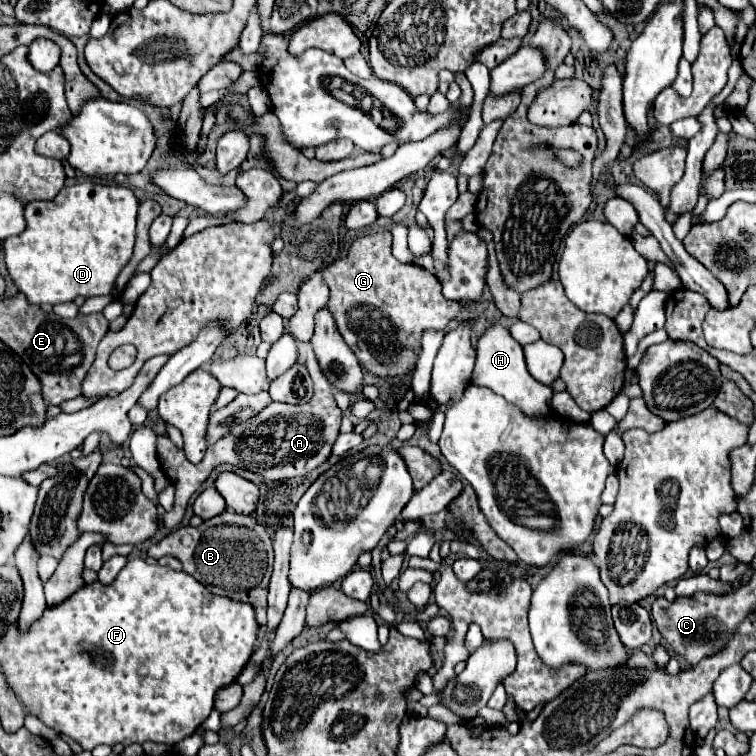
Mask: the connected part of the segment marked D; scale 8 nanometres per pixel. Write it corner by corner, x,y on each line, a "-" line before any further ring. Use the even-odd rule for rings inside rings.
92,181
64,187
52,201
32,201
26,205
24,213
26,229
2,243
6,267
16,289
24,293
32,305
58,305
64,301
74,301
78,295
94,297
112,293
118,273
122,267
126,267
134,253
136,211
138,199
132,189
122,185
100,185

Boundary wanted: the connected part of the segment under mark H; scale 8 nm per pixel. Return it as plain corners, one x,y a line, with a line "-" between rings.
492,325
478,341
478,355
476,355
476,367
472,373
472,383
482,385
492,389
494,393
502,395
508,403
516,405
524,415
536,419
536,421
546,421
552,415
552,389
548,385
542,385
536,381
524,363
524,353
522,345
512,339
508,329
502,325

